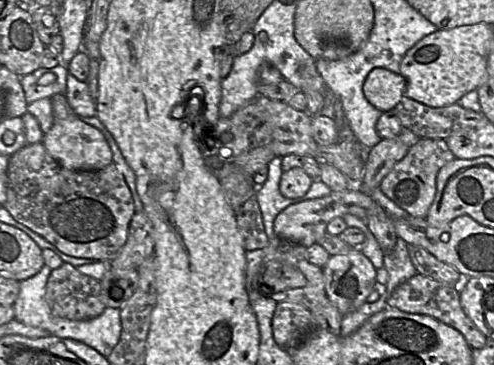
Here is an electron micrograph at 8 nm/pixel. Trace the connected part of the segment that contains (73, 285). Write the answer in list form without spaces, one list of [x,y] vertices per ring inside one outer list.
[[[63,263],[51,271],[46,284],[45,299],[53,316],[69,320],[92,319],[99,316],[106,308],[100,281],[80,273],[68,263]]]

